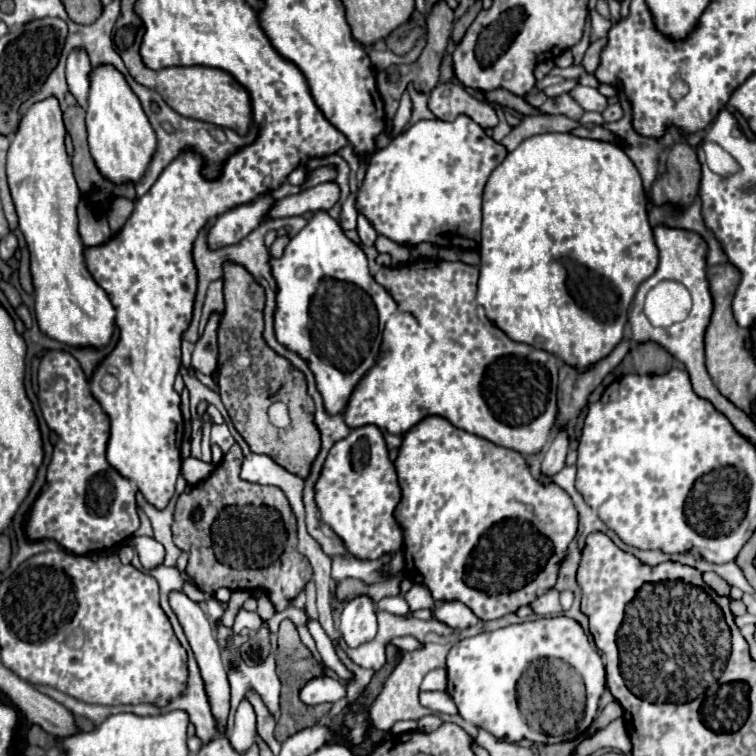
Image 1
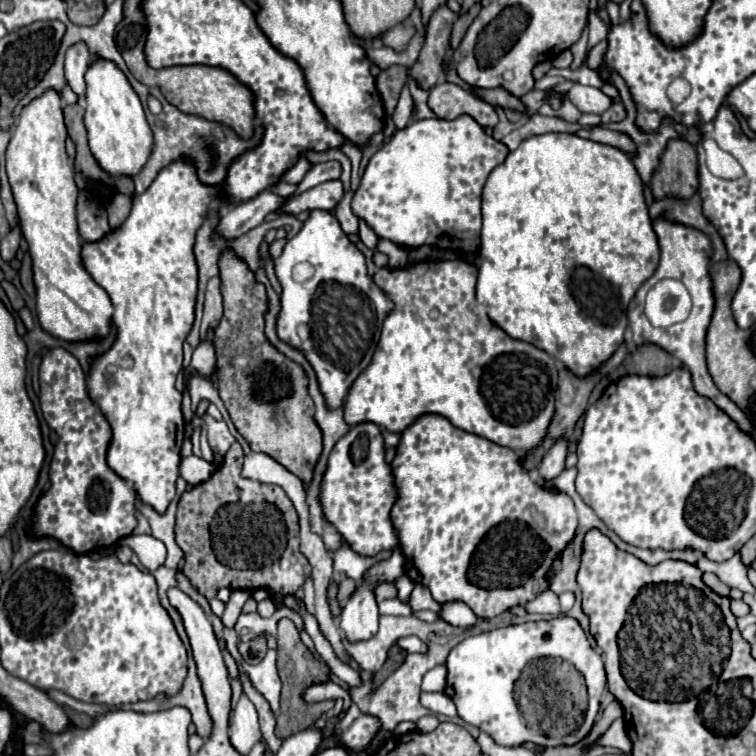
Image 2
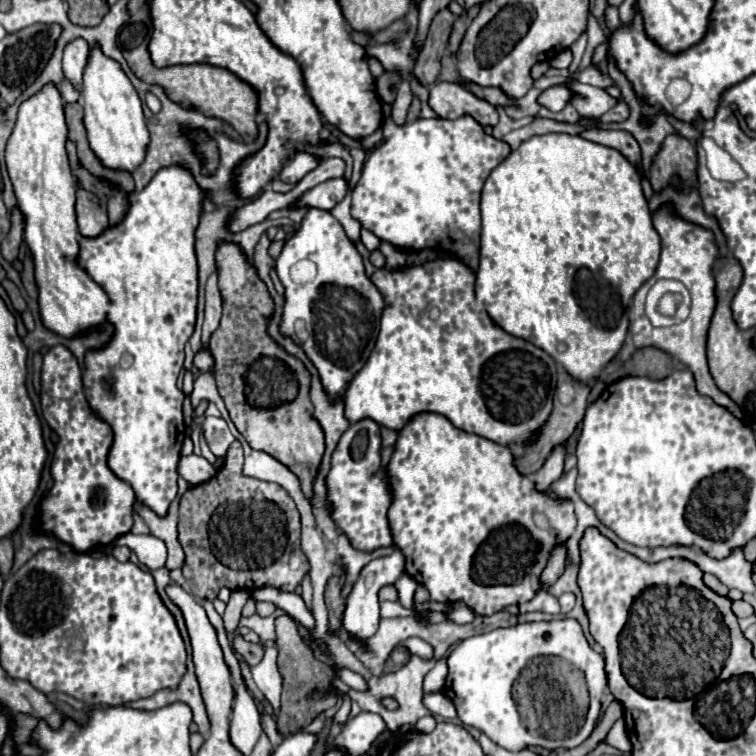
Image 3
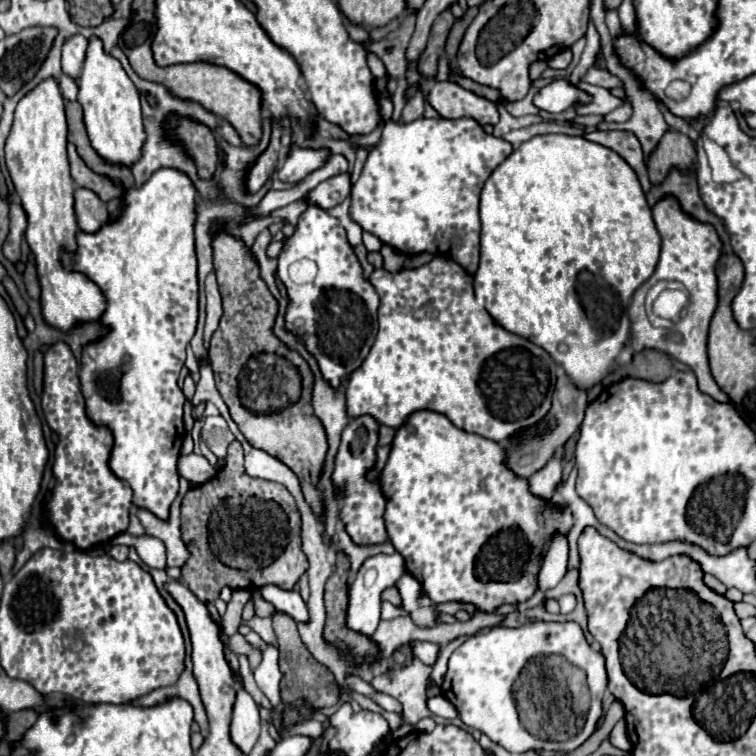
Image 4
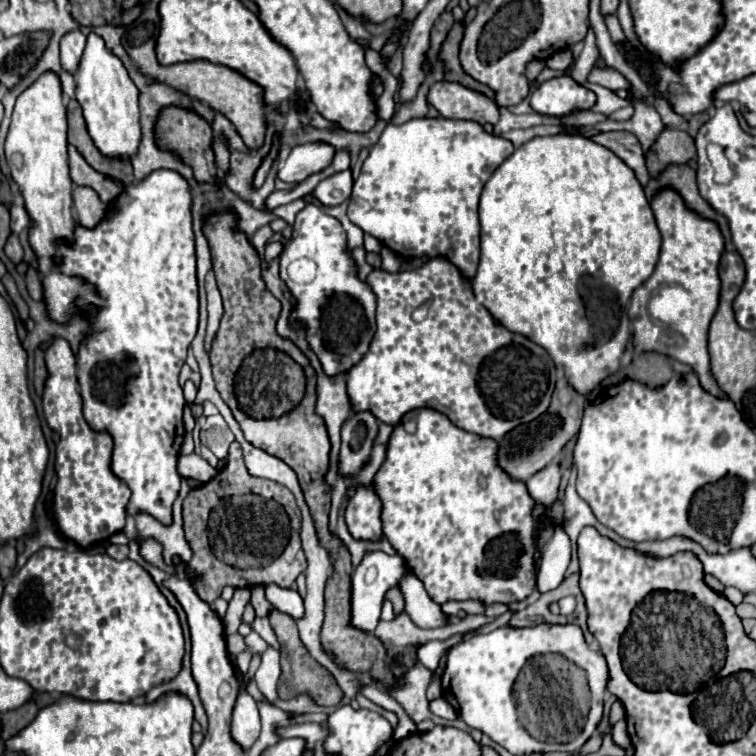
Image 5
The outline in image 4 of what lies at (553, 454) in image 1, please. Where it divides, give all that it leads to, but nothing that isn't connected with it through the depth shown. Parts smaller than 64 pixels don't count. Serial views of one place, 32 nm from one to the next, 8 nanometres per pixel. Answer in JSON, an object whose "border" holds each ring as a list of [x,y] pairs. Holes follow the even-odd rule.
{"border":[[[556,452],[556,456],[552,456],[552,460],[530,478],[530,490],[540,496],[550,500],[554,494],[554,486],[562,480],[562,454]]]}

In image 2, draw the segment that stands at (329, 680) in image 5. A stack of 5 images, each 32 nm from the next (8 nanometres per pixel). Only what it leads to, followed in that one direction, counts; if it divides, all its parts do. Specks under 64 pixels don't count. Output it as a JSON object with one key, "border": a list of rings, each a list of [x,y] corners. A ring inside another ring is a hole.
{"border":[[[282,618],[278,622],[278,674],[280,674],[280,680],[282,680],[282,700],[280,700],[280,718],[278,718],[278,724],[276,724],[276,736],[278,738],[288,738],[300,730],[306,730],[310,728],[322,714],[326,714],[334,704],[330,702],[324,702],[324,704],[306,704],[302,700],[302,692],[306,686],[310,686],[312,682],[322,682],[328,678],[330,674],[330,668],[324,664],[324,662],[318,662],[312,652],[302,644],[300,636],[298,636],[298,630],[296,626],[292,624],[292,620],[288,618]]]}

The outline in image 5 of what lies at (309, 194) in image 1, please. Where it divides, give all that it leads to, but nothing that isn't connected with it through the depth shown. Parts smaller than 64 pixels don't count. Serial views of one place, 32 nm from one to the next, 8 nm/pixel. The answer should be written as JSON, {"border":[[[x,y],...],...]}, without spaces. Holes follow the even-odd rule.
{"border":[[[344,170],[344,172],[338,172],[326,180],[322,180],[312,196],[322,204],[322,206],[336,206],[336,204],[342,204],[346,198],[350,198],[350,192],[352,192],[352,172],[350,170]]]}

